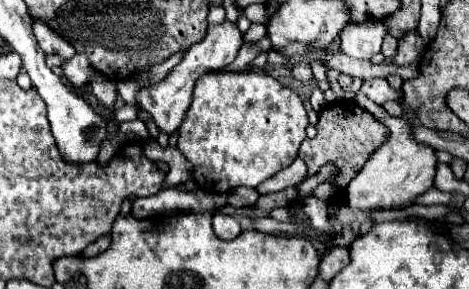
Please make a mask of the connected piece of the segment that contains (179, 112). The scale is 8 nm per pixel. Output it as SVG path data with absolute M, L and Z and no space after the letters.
M225 19L219 25L209 25L209 31L207 31L205 39L191 45L185 51L183 61L163 81L151 85L149 89L139 91L139 95L137 95L139 105L141 105L143 111L147 111L151 115L151 119L155 121L159 131L163 131L167 135L173 135L179 129L179 125L183 121L183 115L187 113L187 107L191 103L191 93L193 93L195 81L203 73L207 73L209 69L223 69L223 67L231 65L235 61L241 45L243 45L243 31L237 27L237 23L231 23L231 21Z

